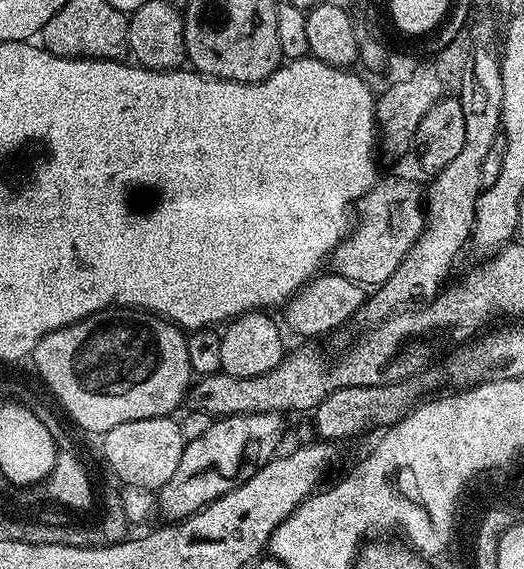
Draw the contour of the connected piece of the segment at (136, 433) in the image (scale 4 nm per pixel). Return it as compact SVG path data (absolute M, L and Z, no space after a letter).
M171 416L157 418L141 418L133 422L121 422L121 426L113 426L113 430L102 433L103 456L115 476L123 484L132 484L142 488L158 490L173 478L177 470L177 462L181 462L185 443L179 420Z

